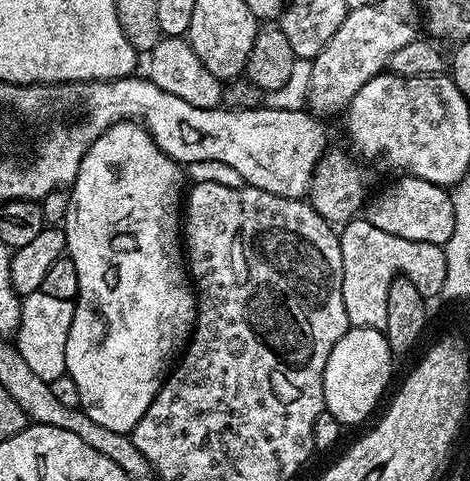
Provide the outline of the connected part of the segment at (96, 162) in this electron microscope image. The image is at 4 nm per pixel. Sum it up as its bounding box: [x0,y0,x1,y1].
[65,120,197,433]

